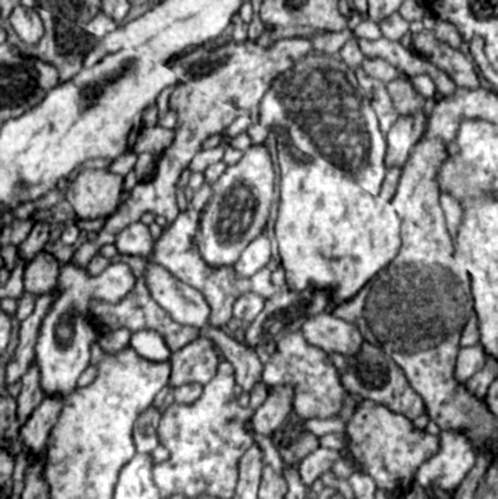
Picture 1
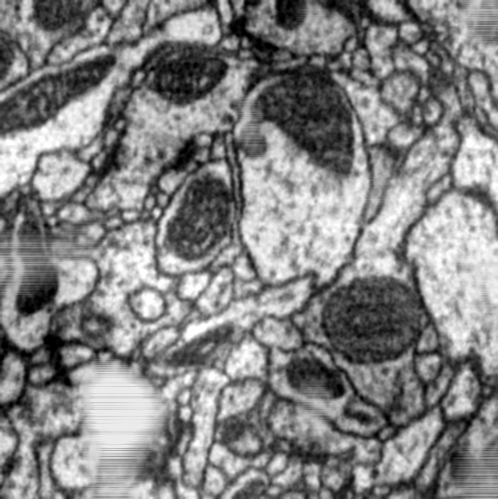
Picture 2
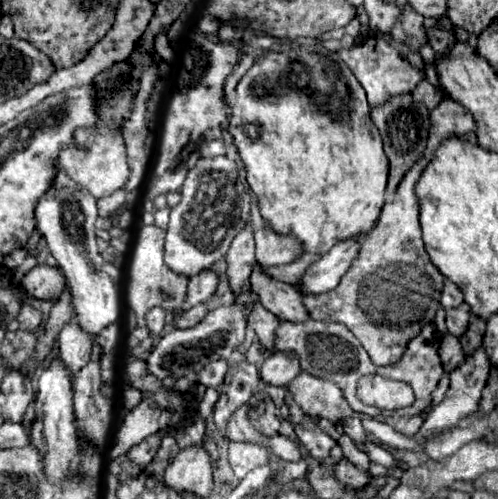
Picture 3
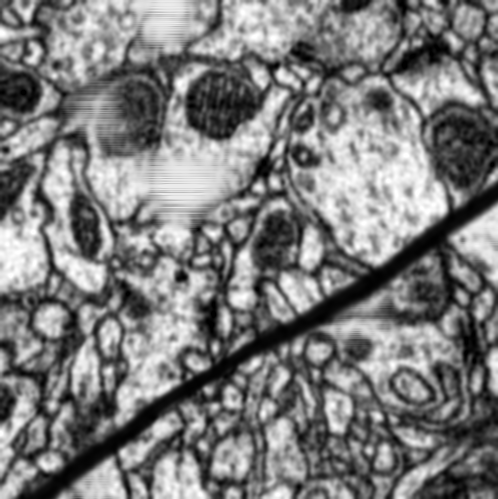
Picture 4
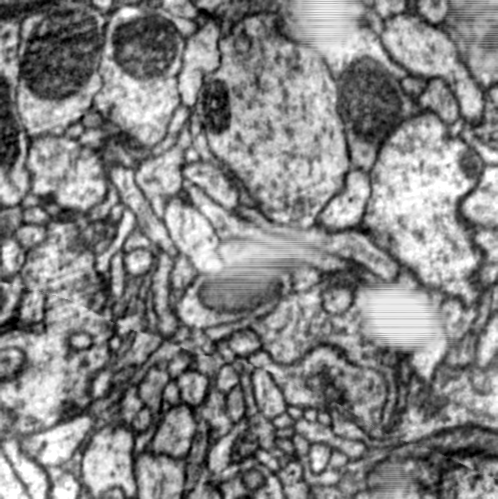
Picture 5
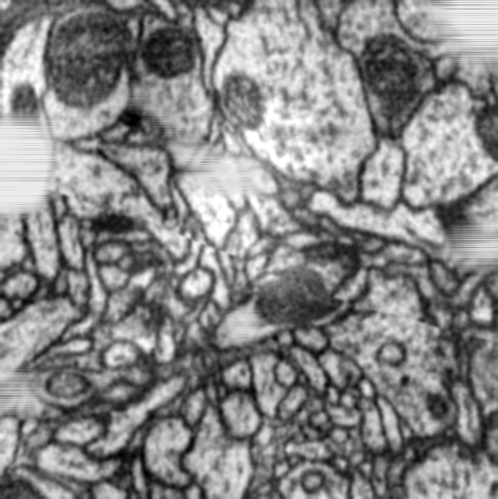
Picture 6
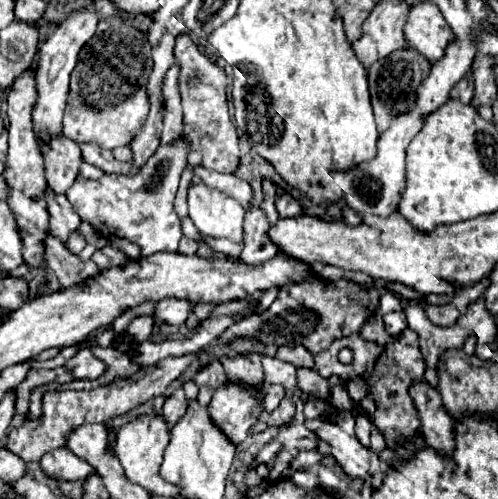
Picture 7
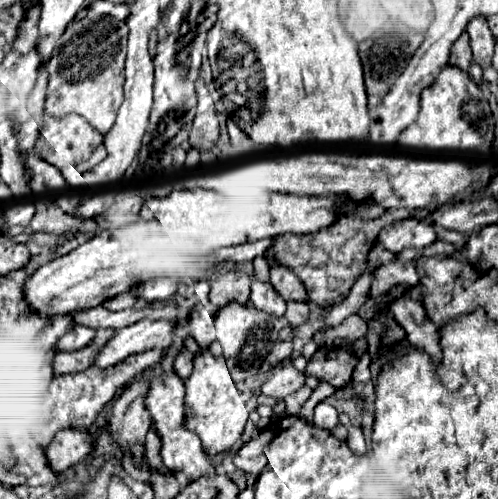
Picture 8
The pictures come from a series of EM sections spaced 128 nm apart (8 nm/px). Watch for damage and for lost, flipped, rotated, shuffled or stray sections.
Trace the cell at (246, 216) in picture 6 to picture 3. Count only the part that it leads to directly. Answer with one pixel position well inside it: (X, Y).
(194, 316)

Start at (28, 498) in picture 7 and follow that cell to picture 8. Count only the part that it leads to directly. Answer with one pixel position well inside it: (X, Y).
(31, 469)

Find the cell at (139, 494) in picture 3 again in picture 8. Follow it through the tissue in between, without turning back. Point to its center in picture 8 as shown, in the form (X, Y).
(182, 451)

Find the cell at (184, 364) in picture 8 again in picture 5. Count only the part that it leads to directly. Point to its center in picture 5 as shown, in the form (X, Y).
(140, 423)

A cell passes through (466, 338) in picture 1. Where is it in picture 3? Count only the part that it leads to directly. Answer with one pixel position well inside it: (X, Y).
(451, 297)

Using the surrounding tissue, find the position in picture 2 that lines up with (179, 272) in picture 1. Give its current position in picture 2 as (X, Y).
(139, 270)

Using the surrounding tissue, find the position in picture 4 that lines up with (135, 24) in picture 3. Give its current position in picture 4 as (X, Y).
(149, 54)

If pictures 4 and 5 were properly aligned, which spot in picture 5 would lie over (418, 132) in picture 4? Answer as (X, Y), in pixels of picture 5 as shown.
(332, 105)

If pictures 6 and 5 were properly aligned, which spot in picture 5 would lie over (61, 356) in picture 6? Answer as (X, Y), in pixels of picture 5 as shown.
(12, 336)

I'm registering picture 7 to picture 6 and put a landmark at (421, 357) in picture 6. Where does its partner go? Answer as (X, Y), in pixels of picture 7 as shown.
(405, 392)

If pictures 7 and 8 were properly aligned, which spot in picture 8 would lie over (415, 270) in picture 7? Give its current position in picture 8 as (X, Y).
(403, 198)

